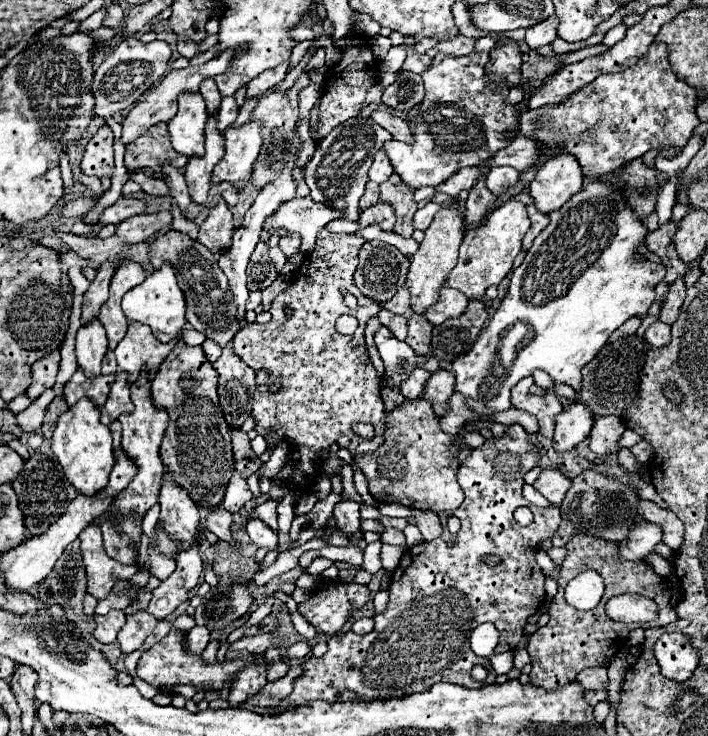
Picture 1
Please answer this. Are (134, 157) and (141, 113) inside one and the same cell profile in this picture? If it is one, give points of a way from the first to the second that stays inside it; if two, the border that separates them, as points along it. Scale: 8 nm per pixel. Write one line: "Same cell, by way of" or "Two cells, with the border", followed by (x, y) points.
Two cells, with the border (125, 145), (138, 139), (149, 127), (157, 123), (168, 123)

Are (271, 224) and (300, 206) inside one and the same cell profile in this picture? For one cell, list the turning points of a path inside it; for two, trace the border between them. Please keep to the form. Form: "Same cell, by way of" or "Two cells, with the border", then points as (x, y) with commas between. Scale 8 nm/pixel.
Same cell, by way of (286, 214)

